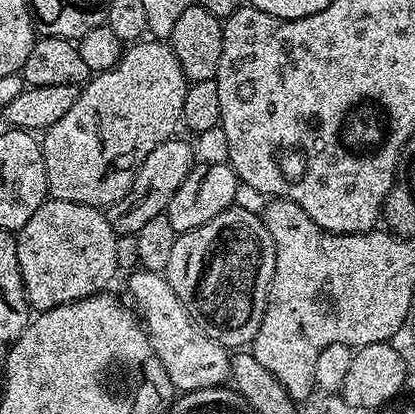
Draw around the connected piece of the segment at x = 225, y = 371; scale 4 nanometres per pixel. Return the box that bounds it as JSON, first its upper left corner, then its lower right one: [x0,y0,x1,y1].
[126,269,232,393]

